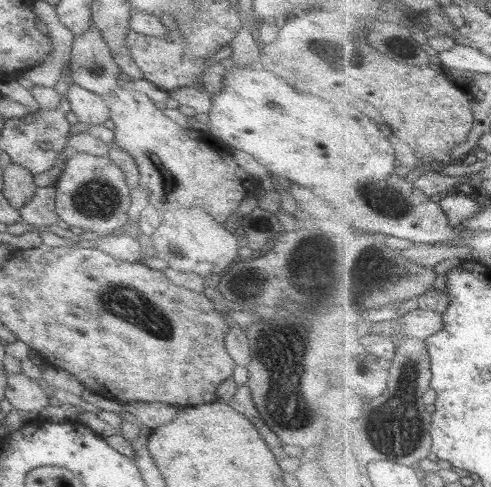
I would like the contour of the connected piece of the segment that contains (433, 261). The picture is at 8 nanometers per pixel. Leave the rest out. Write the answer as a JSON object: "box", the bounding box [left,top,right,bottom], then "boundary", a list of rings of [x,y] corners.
{"box":[401,243,472,269],"boundary":[[[416,243],[408,245],[401,251],[401,254],[419,266],[433,269],[437,264],[441,264],[443,260],[449,260],[449,258],[466,260],[472,252],[469,247],[453,243]]]}

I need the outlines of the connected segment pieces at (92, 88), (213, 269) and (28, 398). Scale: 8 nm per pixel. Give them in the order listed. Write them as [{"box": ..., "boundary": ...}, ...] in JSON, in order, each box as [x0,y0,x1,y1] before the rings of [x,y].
[{"box":[70,25,119,98],"boundary":[[[92,25],[83,34],[74,37],[73,45],[70,51],[70,71],[71,81],[83,89],[89,90],[91,93],[105,98],[118,86],[119,67],[113,61],[109,47],[105,45],[105,41],[101,38],[98,30]]]},{"box":[150,207,239,277],"boundary":[[[197,207],[179,208],[177,210],[166,210],[161,215],[160,225],[150,234],[150,246],[155,253],[155,258],[161,258],[167,262],[167,266],[181,272],[193,272],[201,277],[209,274],[219,275],[238,258],[239,240],[224,229],[223,225],[215,222],[204,210]]]},{"box":[4,373,49,412],"boundary":[[[15,373],[6,376],[4,398],[15,410],[37,412],[49,405],[49,400],[41,387],[23,375]]]}]

